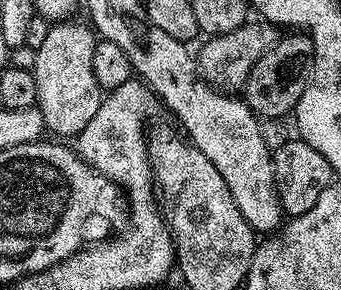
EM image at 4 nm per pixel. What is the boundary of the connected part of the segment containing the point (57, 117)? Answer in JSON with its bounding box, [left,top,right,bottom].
[32,19,104,139]

